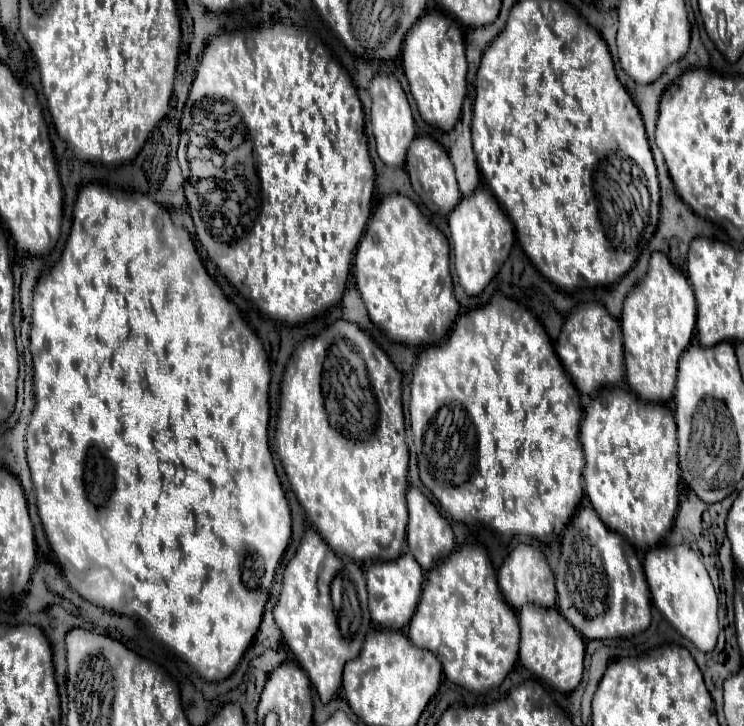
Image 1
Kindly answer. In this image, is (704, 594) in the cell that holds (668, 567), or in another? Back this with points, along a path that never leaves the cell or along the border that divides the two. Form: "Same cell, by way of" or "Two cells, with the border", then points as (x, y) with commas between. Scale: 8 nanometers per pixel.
Same cell, by way of (686, 578)

